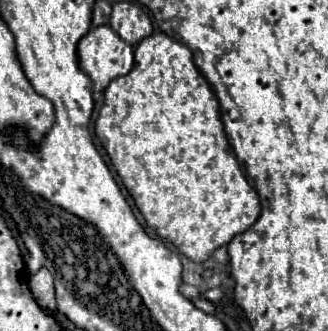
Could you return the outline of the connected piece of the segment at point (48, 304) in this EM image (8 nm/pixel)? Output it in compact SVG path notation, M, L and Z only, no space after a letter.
M40 267L32 277L30 277L30 289L40 307L46 311L56 311L56 301L54 301L54 277L46 267Z

